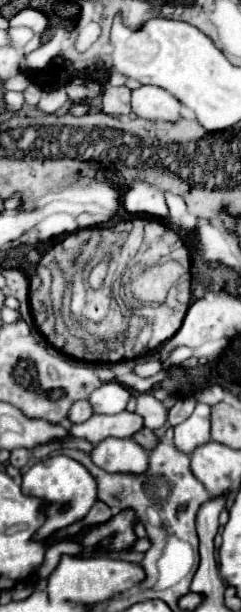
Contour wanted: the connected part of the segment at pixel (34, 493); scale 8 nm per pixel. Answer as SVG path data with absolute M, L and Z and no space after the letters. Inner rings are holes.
M67 455L49 457L37 465L33 465L25 475L21 483L21 491L31 497L39 497L45 501L45 523L35 531L35 541L45 541L53 537L59 529L65 529L77 521L81 521L89 509L95 503L95 479L83 465L79 465L75 459Z

